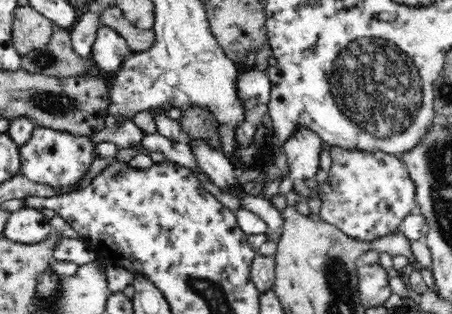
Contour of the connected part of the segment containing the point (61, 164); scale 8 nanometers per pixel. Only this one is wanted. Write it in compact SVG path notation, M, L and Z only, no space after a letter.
M36 127L32 137L20 149L20 174L34 183L41 183L67 193L73 190L87 175L94 160L96 144L91 136L81 137L70 132L56 131L47 127Z

